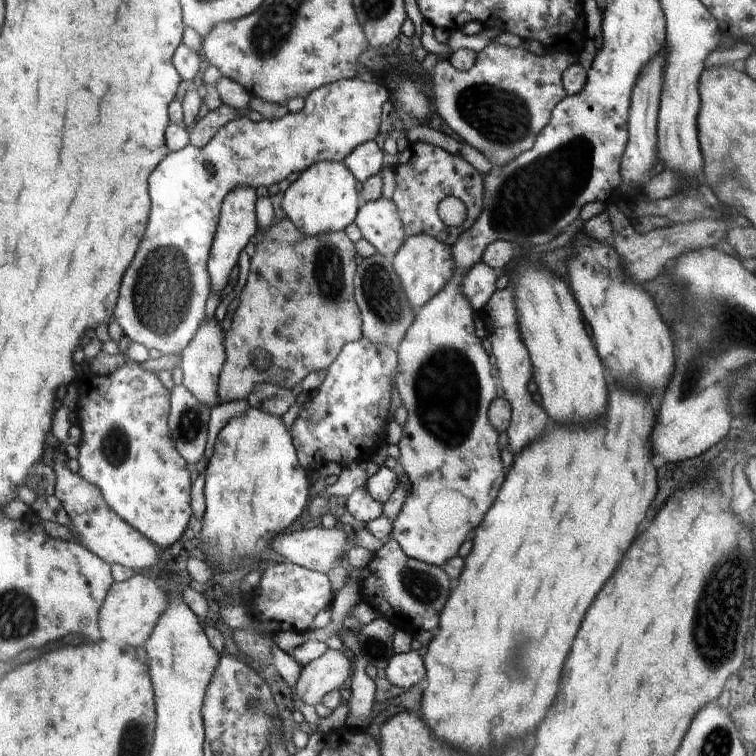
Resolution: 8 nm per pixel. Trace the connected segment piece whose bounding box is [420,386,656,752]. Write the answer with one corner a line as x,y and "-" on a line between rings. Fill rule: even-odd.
616,386
608,392
608,414
604,414
600,422
588,422
588,426
554,424
532,446
528,446
528,450
522,450
515,456
514,463
496,494
496,500
485,511
480,525
471,533
473,544
469,556
464,559
465,566
458,578
458,586
452,587
452,594
444,604
439,617
438,634
428,644
428,652
423,657
426,677
420,706
428,726
434,730
434,734
442,736
442,740
468,752
488,752
498,750
510,738
516,738
522,732
526,734
526,730
540,724
540,718
544,718
546,710
552,706
560,690
562,664
570,652
570,646
588,606
618,566
626,548
632,544
638,524
646,518
646,510
650,508
650,502
656,496
656,468
652,464
652,450
648,450
648,436
652,436
650,432
654,430
654,424
656,414
650,398
642,392
630,392
626,390
626,386

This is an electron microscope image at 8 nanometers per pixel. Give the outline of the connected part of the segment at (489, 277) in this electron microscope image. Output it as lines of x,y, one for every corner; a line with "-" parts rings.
484,262
472,266
462,280
462,294
474,311
481,311
496,291
497,271

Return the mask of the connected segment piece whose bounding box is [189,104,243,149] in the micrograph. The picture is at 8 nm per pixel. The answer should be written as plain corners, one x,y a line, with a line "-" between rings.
222,104
216,110
209,110
208,114
204,118
199,118
189,131
189,144
194,148
204,148
228,122
242,116
226,104

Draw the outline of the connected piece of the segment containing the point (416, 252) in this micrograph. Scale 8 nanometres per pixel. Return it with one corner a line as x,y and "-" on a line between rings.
414,235
408,237
404,244
393,256
393,268
400,280
402,290
408,298
408,304
413,311
420,309
426,302
429,302
452,278
454,261
450,246
446,246
430,236

